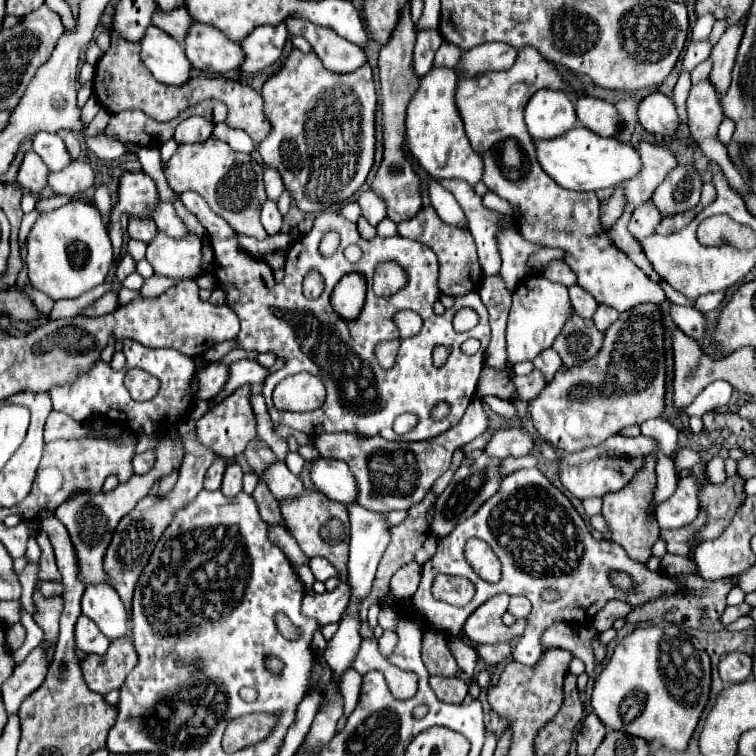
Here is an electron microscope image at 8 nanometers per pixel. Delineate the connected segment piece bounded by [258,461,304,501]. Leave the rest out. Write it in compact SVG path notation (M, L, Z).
M274 461L272 465L268 465L264 469L264 473L258 477L268 485L268 489L272 491L272 495L278 501L282 501L286 497L296 497L304 489L302 481L282 461Z

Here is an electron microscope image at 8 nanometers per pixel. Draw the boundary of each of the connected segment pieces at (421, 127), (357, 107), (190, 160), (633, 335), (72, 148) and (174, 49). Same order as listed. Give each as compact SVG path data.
M432 67L432 71L422 77L420 89L412 97L406 111L406 145L418 165L434 179L462 179L476 185L482 177L482 159L470 147L460 113L454 105L456 79L456 71L446 67Z
M292 49L282 69L264 83L262 97L266 103L266 119L270 121L272 131L258 145L258 151L264 163L270 163L280 171L284 187L290 191L296 205L306 213L320 213L336 209L348 197L352 197L356 189L366 181L374 163L376 87L370 65L364 65L352 73L332 73L324 69L314 51L302 53L300 49Z
M214 135L202 143L186 143L180 145L166 163L166 179L172 191L178 195L180 191L200 193L212 211L226 219L238 233L254 239L264 239L268 235L260 223L260 207L266 201L262 167L248 153L232 151L226 141Z
M654 303L636 305L624 313L608 327L604 333L602 349L596 357L572 365L560 367L556 377L534 397L530 403L530 417L538 435L550 445L562 449L564 453L576 453L582 449L596 447L604 443L610 435L630 425L640 425L648 419L662 417L666 395L666 363L664 363L664 323L660 307Z
M60 129L58 135L60 135L60 139L64 141L70 157L72 157L72 159L78 159L78 155L80 155L80 141L78 141L78 137L76 137L72 131L68 131L68 129Z
M150 25L140 41L140 47L140 59L156 81L166 85L180 85L188 81L192 65L188 63L182 45L176 43L176 39Z

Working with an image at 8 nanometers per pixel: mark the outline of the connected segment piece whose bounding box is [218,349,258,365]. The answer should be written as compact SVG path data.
M240 349L232 350L228 355L223 357L218 362L221 364L230 365L232 362L236 362L242 359L256 360L258 353L255 351L244 351Z

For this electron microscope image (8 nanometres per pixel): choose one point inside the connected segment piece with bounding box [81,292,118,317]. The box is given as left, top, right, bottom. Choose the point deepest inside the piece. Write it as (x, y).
(107, 303)

